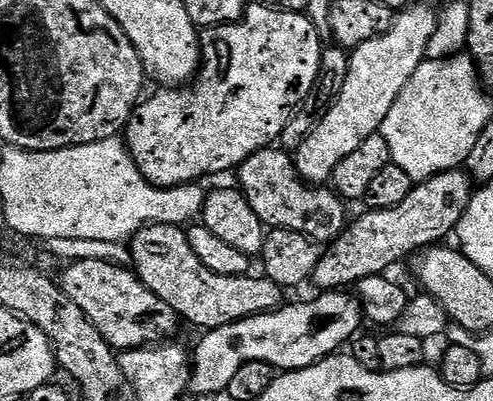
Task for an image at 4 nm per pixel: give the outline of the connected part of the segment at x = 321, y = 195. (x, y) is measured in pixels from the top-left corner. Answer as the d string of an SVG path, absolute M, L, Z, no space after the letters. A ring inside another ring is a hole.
M270 146L251 154L251 158L247 158L240 168L236 169L236 176L238 180L236 183L239 185L240 192L245 195L247 202L251 202L251 210L255 210L255 214L259 214L259 218L266 229L295 230L295 234L303 234L325 246L336 240L337 235L347 227L347 219L345 220L346 201L342 200L332 187L306 184L297 174L294 157L280 146Z

